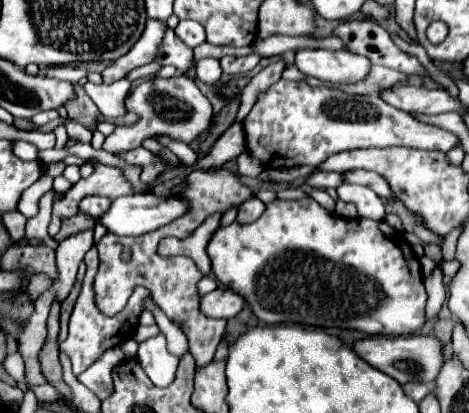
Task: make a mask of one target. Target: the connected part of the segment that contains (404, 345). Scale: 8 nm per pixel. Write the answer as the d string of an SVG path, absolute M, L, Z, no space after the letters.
M401 335L401 337L369 337L361 339L353 345L355 353L365 359L375 369L387 373L397 383L405 385L407 381L419 381L419 383L433 383L439 375L439 369L443 367L443 347L441 341L433 335Z

